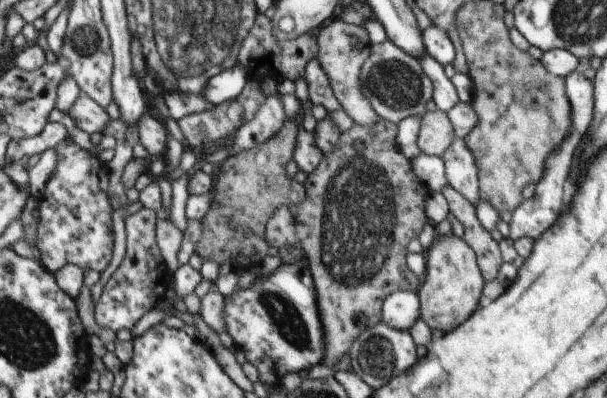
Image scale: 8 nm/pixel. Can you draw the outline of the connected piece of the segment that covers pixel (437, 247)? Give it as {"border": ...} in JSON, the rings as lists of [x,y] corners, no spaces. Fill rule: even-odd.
{"border":[[[453,234],[437,236],[424,256],[426,272],[417,292],[420,316],[431,330],[436,328],[447,334],[480,308],[480,296],[486,281],[479,270],[476,254],[461,237]]]}

